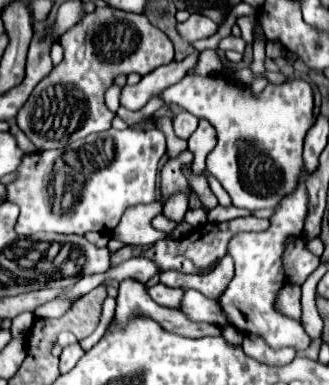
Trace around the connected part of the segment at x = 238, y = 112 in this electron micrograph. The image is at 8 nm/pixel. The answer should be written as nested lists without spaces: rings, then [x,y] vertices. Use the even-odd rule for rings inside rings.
[[[221,74],[217,76],[185,76],[175,86],[157,94],[164,106],[173,102],[191,114],[201,114],[217,130],[217,146],[207,156],[207,172],[213,174],[233,200],[233,206],[257,210],[275,208],[285,194],[297,184],[297,168],[303,164],[303,140],[313,126],[313,90],[305,80],[291,80],[283,84],[267,84],[267,88],[255,98],[251,90],[245,90]]]

